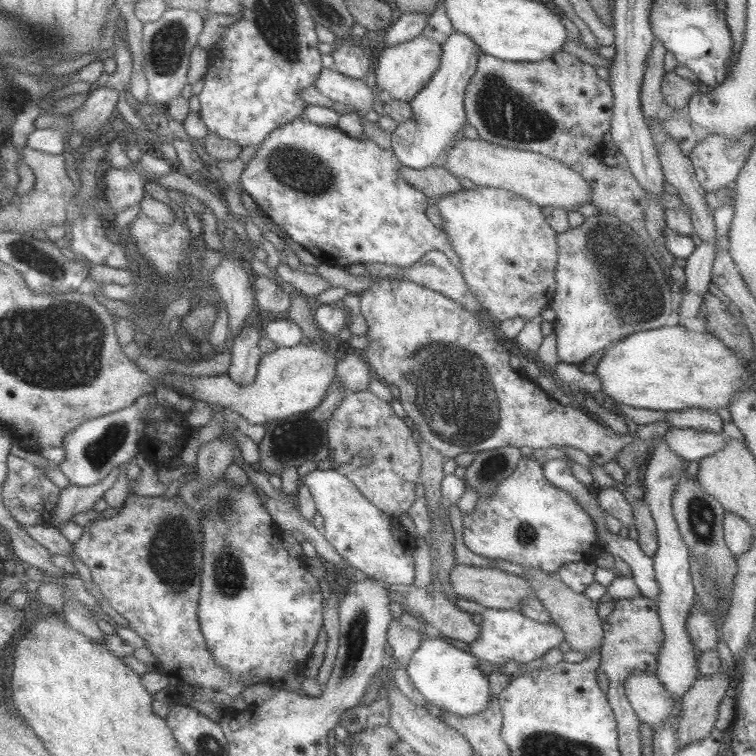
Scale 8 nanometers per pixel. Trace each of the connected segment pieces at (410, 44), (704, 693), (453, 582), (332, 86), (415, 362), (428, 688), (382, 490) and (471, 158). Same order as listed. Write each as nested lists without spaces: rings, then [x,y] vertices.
[[[421,35],[407,42],[382,48],[373,56],[372,68],[376,75],[376,88],[387,92],[389,99],[401,100],[401,102],[411,101],[438,69],[441,53],[441,44],[432,38]]]
[[[723,672],[698,676],[681,696],[681,714],[675,729],[681,747],[701,741],[714,730],[717,707],[729,685],[729,676]]]
[[[457,563],[449,571],[448,579],[453,592],[461,598],[472,600],[481,606],[505,610],[520,606],[520,600],[527,595],[533,595],[531,587],[520,575],[501,571],[495,567],[467,566]]]
[[[334,67],[324,68],[314,86],[340,104],[347,104],[363,113],[371,110],[373,91],[363,80],[344,75]]]
[[[375,279],[371,281],[369,287],[360,294],[361,298],[361,314],[365,319],[365,325],[367,325],[367,331],[365,332],[365,339],[367,339],[367,346],[361,353],[365,362],[370,366],[371,372],[375,377],[380,379],[384,384],[395,384],[399,391],[398,401],[400,402],[406,416],[411,418],[414,424],[415,433],[425,441],[431,448],[434,448],[438,453],[441,453],[445,458],[454,458],[457,454],[462,452],[481,452],[485,449],[499,448],[504,446],[514,446],[517,448],[523,448],[528,446],[531,449],[536,448],[561,448],[562,446],[570,446],[579,450],[582,450],[589,456],[592,462],[602,465],[605,462],[614,460],[617,452],[624,446],[631,444],[636,438],[650,442],[656,436],[663,436],[667,430],[671,428],[667,421],[657,421],[654,423],[647,423],[640,425],[637,430],[631,434],[624,435],[613,432],[606,426],[598,424],[594,418],[589,416],[589,413],[583,408],[573,408],[570,404],[561,405],[551,395],[548,395],[537,383],[531,381],[531,379],[523,374],[522,371],[513,371],[509,367],[509,352],[503,347],[501,339],[498,339],[498,332],[496,331],[495,324],[483,325],[479,323],[479,319],[472,312],[465,310],[462,306],[459,306],[456,302],[453,302],[450,298],[439,294],[434,290],[419,286],[411,281],[403,281],[399,279]]]
[[[427,638],[420,640],[419,646],[409,657],[409,664],[405,665],[405,672],[415,689],[432,706],[457,716],[473,716],[483,712],[492,699],[488,678],[481,675],[477,662],[471,653],[457,649],[447,640]]]
[[[370,391],[351,392],[334,412],[328,426],[328,450],[332,469],[344,473],[357,488],[372,501],[381,512],[393,516],[406,515],[409,507],[415,502],[415,484],[419,474],[419,451],[415,440],[411,438],[411,430],[403,424],[403,418],[395,416],[391,406],[373,396]]]
[[[463,137],[450,145],[443,167],[457,179],[466,178],[477,186],[513,192],[541,208],[553,206],[573,211],[591,198],[589,185],[568,166],[539,153],[503,148],[481,139]]]

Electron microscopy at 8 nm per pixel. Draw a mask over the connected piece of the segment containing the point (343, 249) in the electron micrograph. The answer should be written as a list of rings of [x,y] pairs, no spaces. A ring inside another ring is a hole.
[[[299,117],[292,123],[287,123],[276,128],[263,143],[257,147],[254,157],[246,165],[245,172],[242,176],[241,184],[251,198],[255,201],[256,205],[262,210],[265,216],[276,224],[282,231],[286,233],[298,244],[305,246],[309,252],[313,252],[322,263],[329,266],[345,268],[351,264],[385,264],[393,265],[393,267],[412,267],[418,263],[426,254],[430,252],[441,252],[448,260],[459,270],[459,257],[455,251],[449,247],[449,241],[445,237],[445,233],[441,228],[434,226],[431,220],[425,216],[425,208],[429,206],[427,196],[421,193],[421,190],[413,188],[404,178],[400,176],[399,168],[401,168],[400,161],[391,150],[381,149],[376,143],[369,138],[357,138],[349,136],[348,132],[341,130],[337,126],[330,126],[325,128],[318,124],[313,124],[306,118]]]

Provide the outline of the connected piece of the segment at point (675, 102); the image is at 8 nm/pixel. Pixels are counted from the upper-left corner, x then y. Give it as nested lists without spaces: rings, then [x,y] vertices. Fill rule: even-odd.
[[[674,71],[665,72],[662,76],[662,81],[660,84],[665,107],[670,110],[684,111],[690,96],[698,92],[699,83],[703,82],[700,82],[699,80],[695,82],[683,79],[682,77],[675,75]]]

